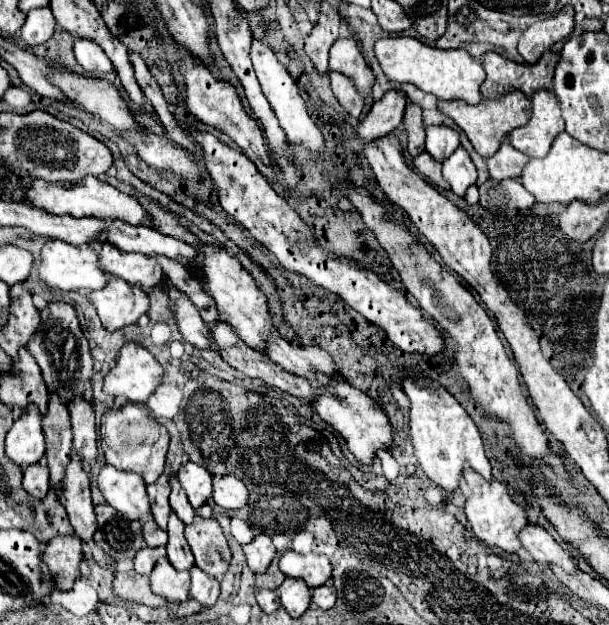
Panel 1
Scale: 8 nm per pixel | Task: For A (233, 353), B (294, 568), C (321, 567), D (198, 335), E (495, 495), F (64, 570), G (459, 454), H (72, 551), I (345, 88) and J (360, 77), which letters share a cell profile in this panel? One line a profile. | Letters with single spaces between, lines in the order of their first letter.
A
B C
D
E
F H
G
I
J

